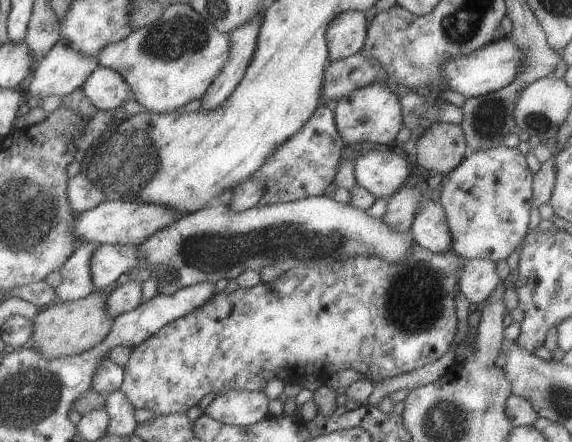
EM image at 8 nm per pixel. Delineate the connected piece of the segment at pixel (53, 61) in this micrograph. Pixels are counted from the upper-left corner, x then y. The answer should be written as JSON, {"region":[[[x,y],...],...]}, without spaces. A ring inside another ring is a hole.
{"region":[[[58,42],[37,64],[33,75],[26,83],[26,89],[29,95],[41,100],[50,95],[57,95],[63,98],[65,95],[71,94],[75,89],[82,88],[88,77],[100,65],[101,63],[96,56],[82,53],[79,49],[74,49],[74,46],[67,43]]]}

